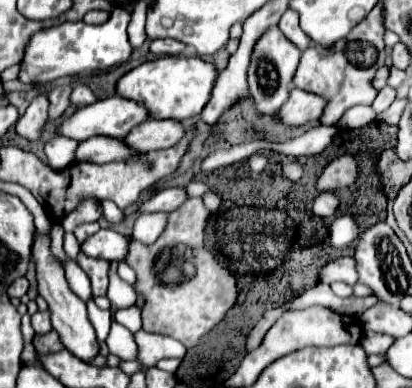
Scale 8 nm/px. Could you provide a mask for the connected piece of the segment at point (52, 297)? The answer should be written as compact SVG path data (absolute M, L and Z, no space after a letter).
M37 233L35 237L35 245L33 245L33 261L37 263L37 283L39 283L39 293L45 297L45 301L49 303L49 311L51 311L51 323L53 329L59 333L61 343L65 345L65 349L69 349L75 357L79 357L81 361L89 363L91 359L95 359L99 355L99 341L95 337L95 329L89 321L87 315L87 307L85 303L69 289L67 281L65 281L65 273L61 263L51 255L49 251L49 237L41 237Z

